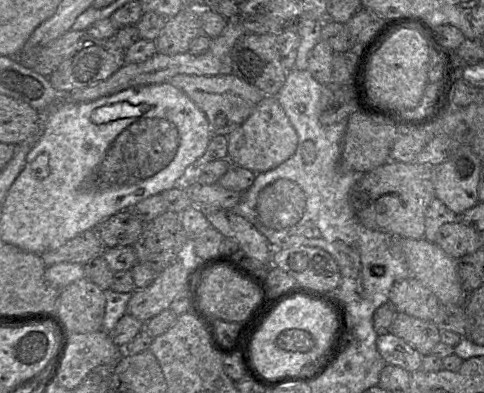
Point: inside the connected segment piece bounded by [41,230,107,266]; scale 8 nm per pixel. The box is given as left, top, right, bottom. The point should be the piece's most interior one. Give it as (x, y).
(86, 246)

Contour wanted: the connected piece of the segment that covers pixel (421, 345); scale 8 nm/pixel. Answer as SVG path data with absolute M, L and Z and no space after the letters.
M396 313L390 333L404 340L424 356L431 354L432 349L440 342L441 331L432 321Z

